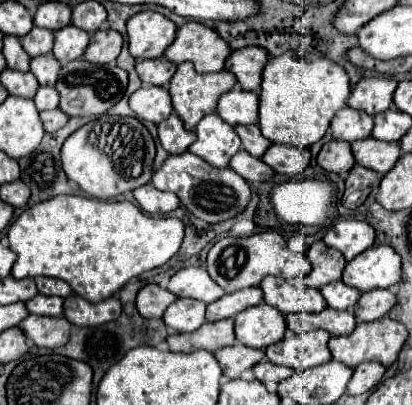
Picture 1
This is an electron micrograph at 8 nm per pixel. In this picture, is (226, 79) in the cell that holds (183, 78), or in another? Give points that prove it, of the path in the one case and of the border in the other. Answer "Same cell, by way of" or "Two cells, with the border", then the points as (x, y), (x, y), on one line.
Same cell, by way of (216, 89)

